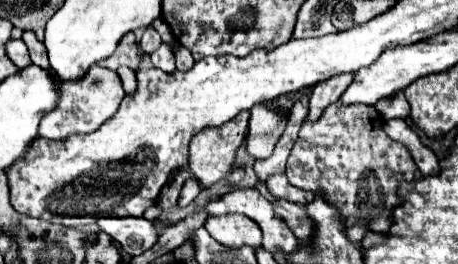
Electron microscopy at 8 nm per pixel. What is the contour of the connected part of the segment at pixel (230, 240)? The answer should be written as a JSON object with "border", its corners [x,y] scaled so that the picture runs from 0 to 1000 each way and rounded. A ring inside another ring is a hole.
{"border":[[[476,814],[454,822],[450,837],[454,883],[493,936],[568,936],[572,928],[572,875],[546,822],[528,814]]]}

